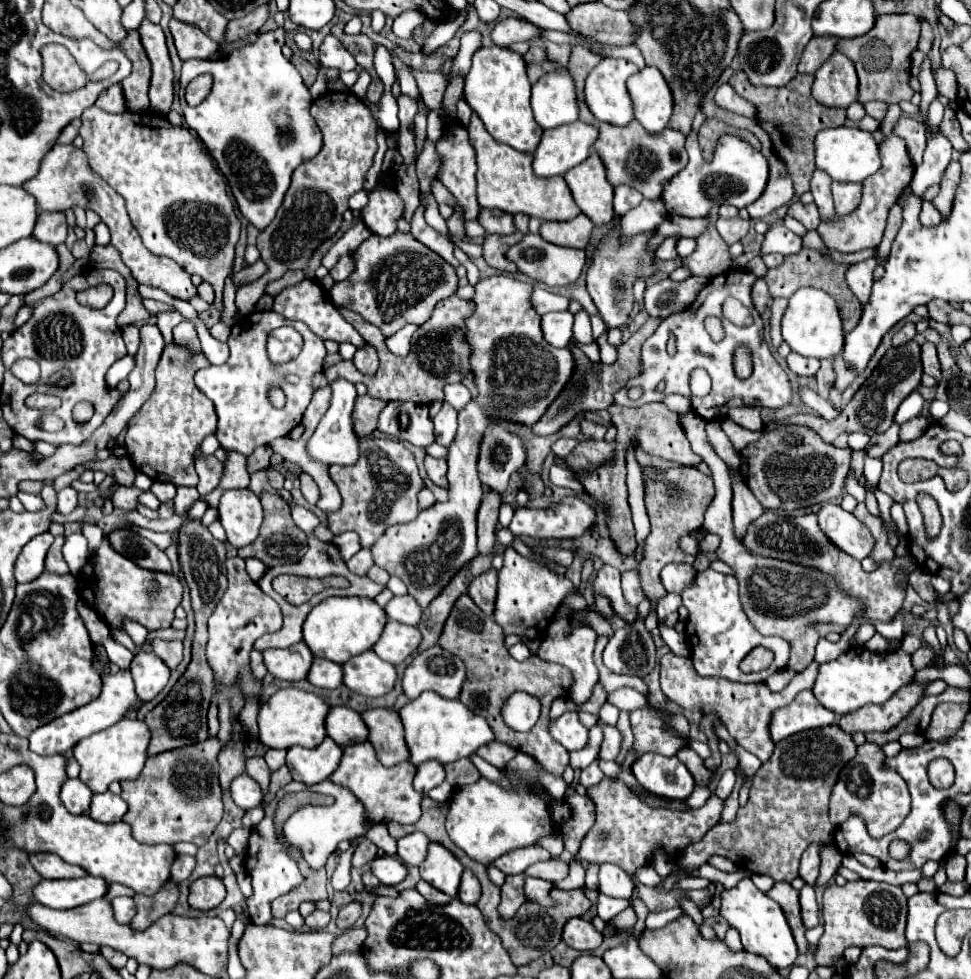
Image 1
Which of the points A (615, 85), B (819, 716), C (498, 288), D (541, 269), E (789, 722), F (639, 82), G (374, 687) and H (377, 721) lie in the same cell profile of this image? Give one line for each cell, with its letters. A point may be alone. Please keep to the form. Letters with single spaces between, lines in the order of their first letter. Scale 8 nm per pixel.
A
B E
C
D
F
G
H

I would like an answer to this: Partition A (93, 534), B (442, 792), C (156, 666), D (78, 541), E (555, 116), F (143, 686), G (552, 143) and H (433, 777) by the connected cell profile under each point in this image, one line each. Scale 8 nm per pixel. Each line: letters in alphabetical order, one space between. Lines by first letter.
A
B
C F
D
E
G
H

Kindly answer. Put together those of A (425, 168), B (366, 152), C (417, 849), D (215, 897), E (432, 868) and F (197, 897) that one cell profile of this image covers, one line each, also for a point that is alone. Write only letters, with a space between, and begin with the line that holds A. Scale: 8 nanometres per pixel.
A
B
C
D F
E

